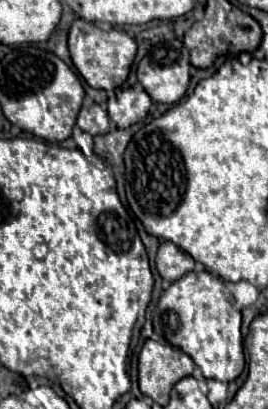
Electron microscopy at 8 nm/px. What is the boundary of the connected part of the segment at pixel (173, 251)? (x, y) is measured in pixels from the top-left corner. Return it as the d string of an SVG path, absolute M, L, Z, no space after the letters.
M163 241L159 245L157 259L155 259L155 267L157 267L157 271L159 271L159 275L163 279L177 281L181 275L189 273L193 269L193 265L195 265L195 261L191 259L191 255L187 255L175 243Z

